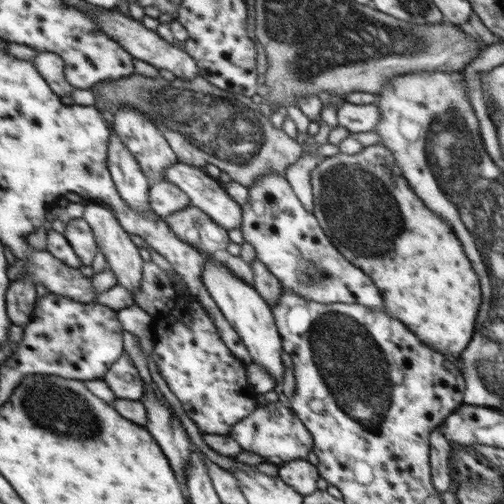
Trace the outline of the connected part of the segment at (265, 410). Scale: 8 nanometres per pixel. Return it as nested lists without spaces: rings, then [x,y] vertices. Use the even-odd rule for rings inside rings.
[[[276,401],[268,406],[260,405],[256,411],[236,423],[232,430],[227,434],[234,438],[244,450],[255,452],[263,456],[264,460],[270,464],[281,467],[283,464],[293,460],[307,460],[308,453],[313,450],[313,438],[305,424],[280,401]]]

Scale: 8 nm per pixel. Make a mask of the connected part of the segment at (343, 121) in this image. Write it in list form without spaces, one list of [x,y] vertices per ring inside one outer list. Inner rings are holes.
[[[345,102],[337,112],[338,126],[346,128],[350,133],[363,133],[375,131],[380,124],[379,108],[373,104],[358,105]]]

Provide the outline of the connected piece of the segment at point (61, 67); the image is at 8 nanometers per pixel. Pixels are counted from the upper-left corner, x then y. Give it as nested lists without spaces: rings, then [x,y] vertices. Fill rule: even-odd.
[[[42,51],[31,61],[58,97],[70,97],[75,89],[66,81],[65,63],[54,52]]]

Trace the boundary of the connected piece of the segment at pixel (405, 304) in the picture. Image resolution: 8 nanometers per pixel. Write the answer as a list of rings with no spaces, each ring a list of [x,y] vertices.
[[[378,143],[364,147],[358,154],[340,152],[332,157],[322,157],[311,172],[311,183],[314,196],[312,213],[318,224],[344,258],[362,268],[362,272],[374,280],[388,312],[404,322],[430,348],[445,355],[461,356],[472,340],[476,312],[483,300],[480,282],[450,226],[432,214],[416,197],[394,155]]]

